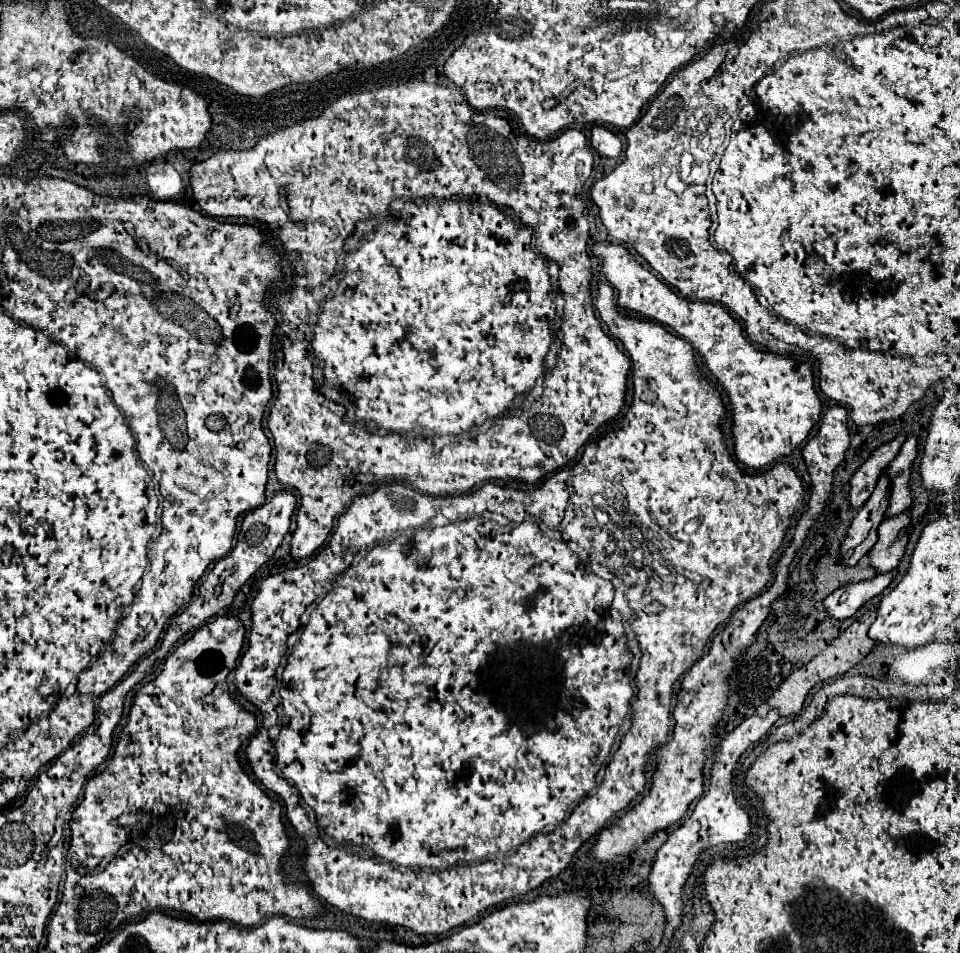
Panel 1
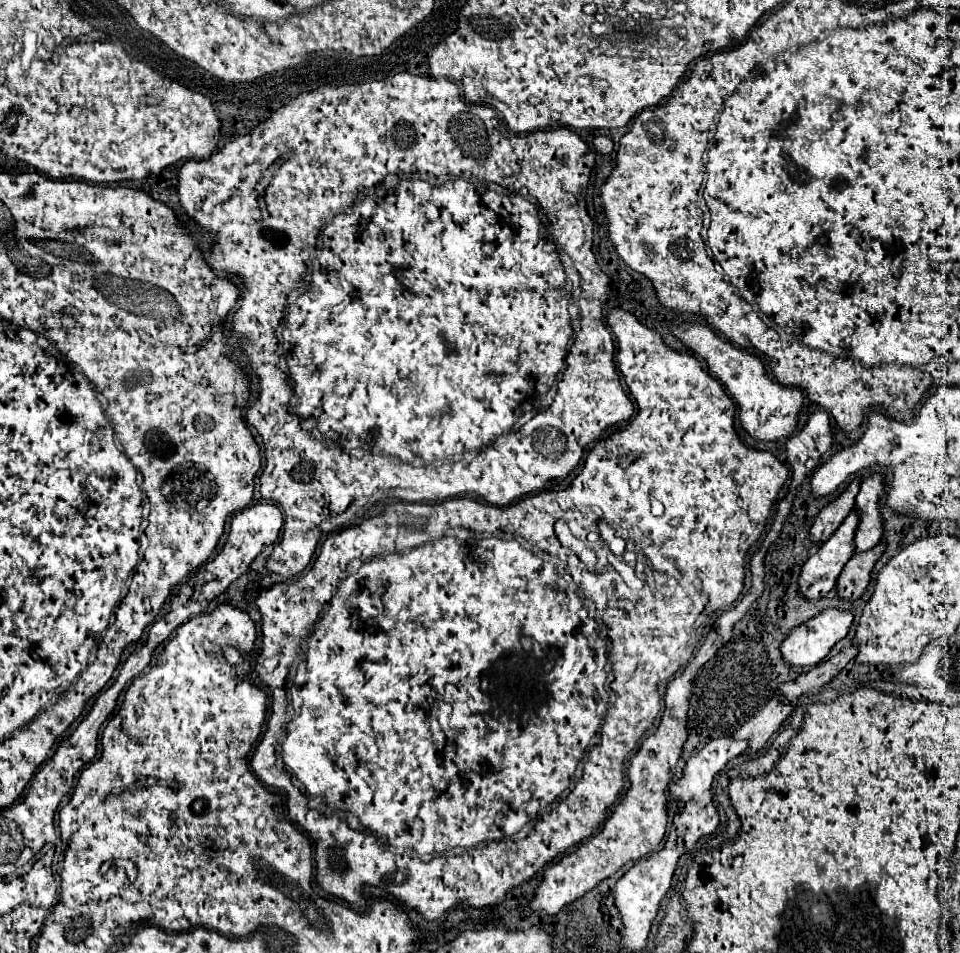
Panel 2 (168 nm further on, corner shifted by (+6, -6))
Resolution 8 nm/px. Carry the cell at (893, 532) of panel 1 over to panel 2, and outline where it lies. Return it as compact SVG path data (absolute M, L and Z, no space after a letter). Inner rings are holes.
M882 539L876 547L872 547L866 553L856 553L844 567L840 579L838 579L838 595L844 599L858 599L868 589L872 579L872 569L876 561L886 551L886 541Z

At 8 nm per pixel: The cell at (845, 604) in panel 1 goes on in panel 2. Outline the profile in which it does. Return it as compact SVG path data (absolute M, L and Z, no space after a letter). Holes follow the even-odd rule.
M824 609L820 615L796 627L782 643L780 651L790 665L818 665L830 649L846 637L854 613L846 609Z

